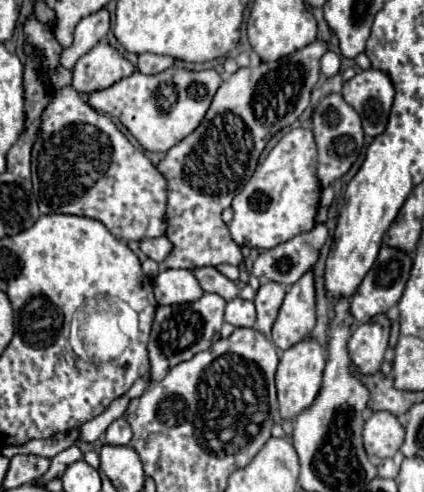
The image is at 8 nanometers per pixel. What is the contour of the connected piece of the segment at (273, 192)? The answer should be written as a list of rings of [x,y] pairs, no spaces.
[[[295,128],[277,142],[277,146],[269,152],[269,156],[257,166],[255,174],[245,184],[245,188],[233,198],[231,208],[233,208],[235,216],[233,216],[233,222],[229,224],[229,232],[239,246],[271,250],[271,248],[291,240],[297,234],[309,232],[315,226],[315,214],[319,208],[319,192],[321,192],[315,158],[317,158],[317,144],[315,144],[311,130],[305,132],[303,128]]]

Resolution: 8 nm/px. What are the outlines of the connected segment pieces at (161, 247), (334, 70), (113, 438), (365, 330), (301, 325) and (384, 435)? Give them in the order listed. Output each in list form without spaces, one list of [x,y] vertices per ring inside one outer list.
[[[159,236],[159,238],[143,238],[139,242],[139,248],[143,254],[147,254],[149,258],[153,258],[155,262],[163,262],[165,256],[171,252],[173,244],[165,238],[165,236]]]
[[[327,52],[323,58],[321,58],[321,72],[325,76],[335,76],[339,74],[339,68],[341,68],[341,58],[335,54],[335,52]]]
[[[125,418],[115,420],[107,432],[105,432],[105,442],[111,446],[127,446],[131,442],[131,428],[125,422]]]
[[[375,316],[371,322],[361,324],[353,330],[347,350],[351,362],[361,374],[375,374],[381,368],[385,350],[389,346],[391,322],[387,316]]]
[[[307,272],[287,292],[279,316],[273,324],[271,340],[279,350],[287,350],[295,346],[299,340],[307,338],[313,326],[315,326],[315,288],[313,274]]]
[[[375,412],[363,428],[363,446],[367,456],[389,458],[399,452],[403,444],[403,426],[391,412]]]

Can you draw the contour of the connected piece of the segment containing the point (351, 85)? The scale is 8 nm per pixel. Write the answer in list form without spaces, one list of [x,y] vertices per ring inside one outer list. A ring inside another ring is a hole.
[[[361,70],[355,78],[343,84],[343,98],[363,120],[363,130],[369,138],[385,132],[395,98],[395,88],[385,72]]]

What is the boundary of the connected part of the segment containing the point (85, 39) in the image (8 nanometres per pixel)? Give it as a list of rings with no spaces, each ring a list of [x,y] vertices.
[[[103,8],[97,14],[91,14],[87,18],[83,18],[77,26],[75,26],[75,40],[71,44],[71,48],[65,50],[65,54],[61,54],[61,66],[65,68],[73,68],[75,62],[87,54],[99,40],[103,40],[103,36],[109,32],[109,12]]]

